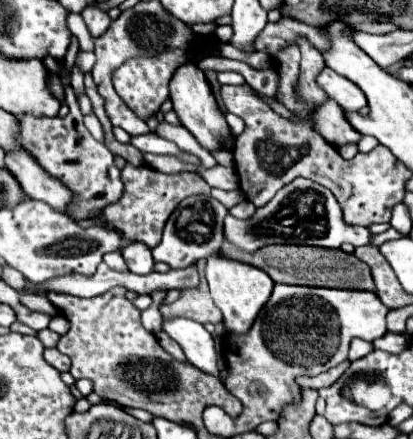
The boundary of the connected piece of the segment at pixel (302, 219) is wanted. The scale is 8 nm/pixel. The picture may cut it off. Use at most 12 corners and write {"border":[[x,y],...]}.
{"border":[[296,179],[252,217],[226,215],[242,251],[368,245],[332,191]]}

